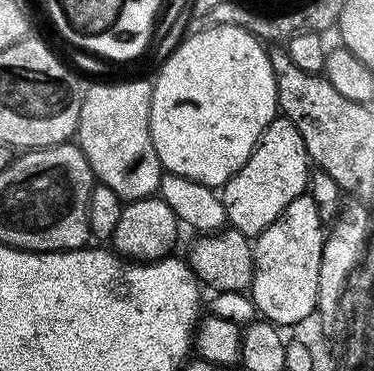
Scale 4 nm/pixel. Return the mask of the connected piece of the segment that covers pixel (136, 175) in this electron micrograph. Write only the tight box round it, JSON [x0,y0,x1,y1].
[77,80,164,202]

